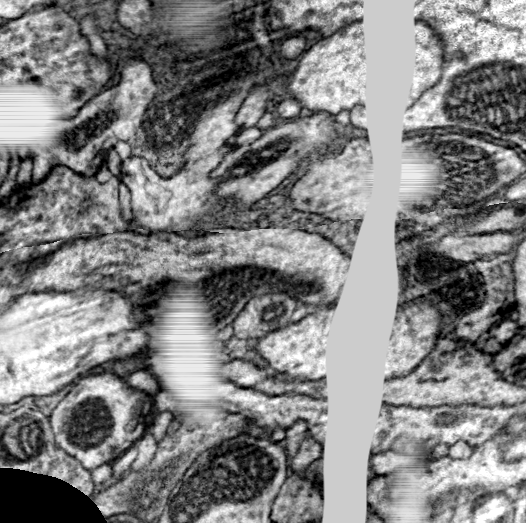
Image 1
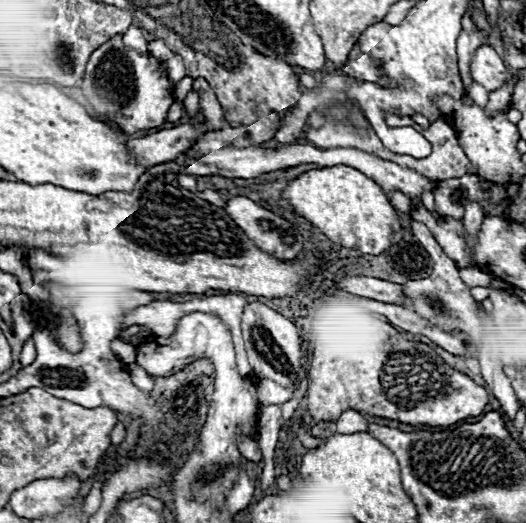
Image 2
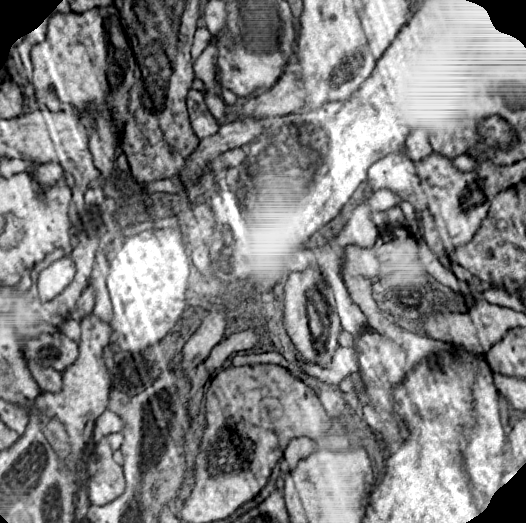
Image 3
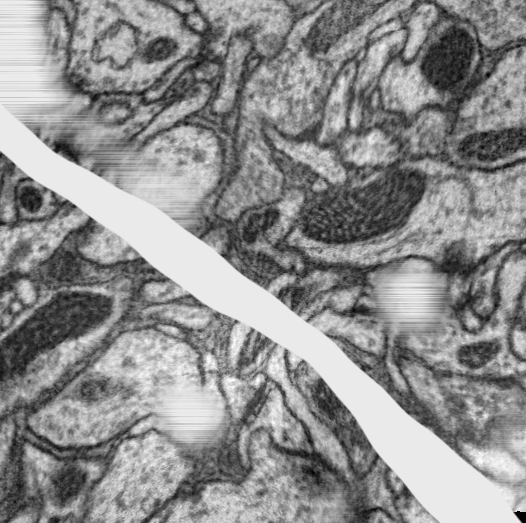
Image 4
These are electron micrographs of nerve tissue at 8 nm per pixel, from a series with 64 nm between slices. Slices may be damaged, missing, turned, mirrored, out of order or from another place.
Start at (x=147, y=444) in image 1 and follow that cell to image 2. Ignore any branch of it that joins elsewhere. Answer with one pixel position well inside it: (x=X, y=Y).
(x=174, y=67)

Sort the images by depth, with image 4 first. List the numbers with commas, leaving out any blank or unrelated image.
4, 3, 2, 1

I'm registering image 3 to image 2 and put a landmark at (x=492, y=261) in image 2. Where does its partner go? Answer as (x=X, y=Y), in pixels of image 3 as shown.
(x=77, y=429)

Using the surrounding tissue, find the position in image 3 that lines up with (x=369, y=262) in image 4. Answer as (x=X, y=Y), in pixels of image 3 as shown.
(x=341, y=194)

